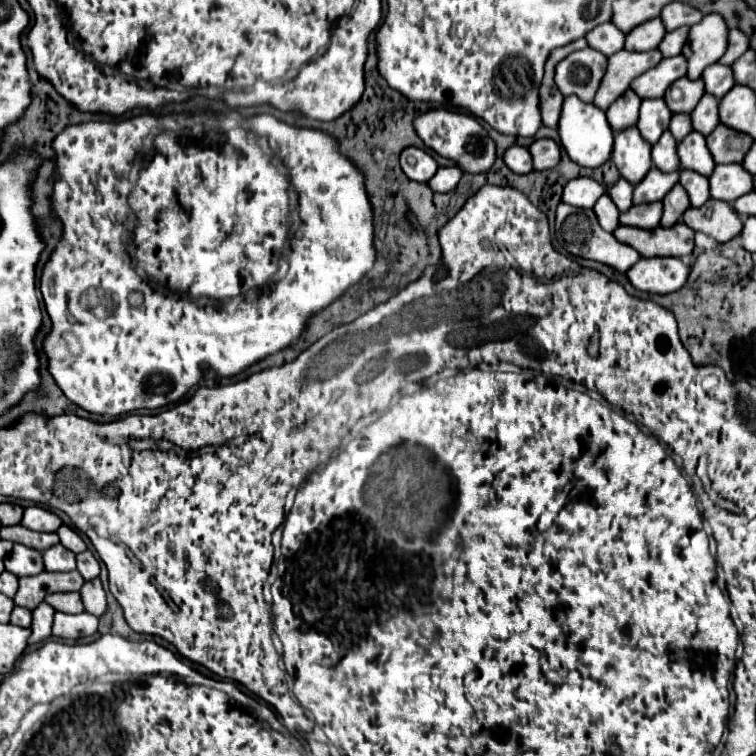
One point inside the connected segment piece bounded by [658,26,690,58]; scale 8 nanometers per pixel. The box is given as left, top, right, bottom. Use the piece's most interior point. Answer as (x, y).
(673, 42)

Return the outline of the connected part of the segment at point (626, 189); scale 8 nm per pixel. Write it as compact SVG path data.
M620 180L616 186L612 186L608 190L610 198L614 200L614 204L618 206L620 212L626 212L628 208L632 208L632 184L628 184L628 180Z

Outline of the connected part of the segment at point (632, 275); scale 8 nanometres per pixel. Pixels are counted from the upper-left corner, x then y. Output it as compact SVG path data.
M640 258L626 274L636 290L650 294L670 294L688 282L690 264L682 258Z

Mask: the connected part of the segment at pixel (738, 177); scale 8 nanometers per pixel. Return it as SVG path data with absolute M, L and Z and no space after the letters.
M718 164L710 176L710 196L732 204L754 190L752 180L754 176L742 164Z

